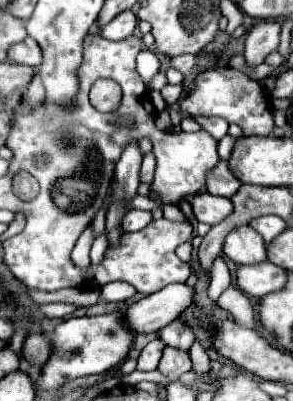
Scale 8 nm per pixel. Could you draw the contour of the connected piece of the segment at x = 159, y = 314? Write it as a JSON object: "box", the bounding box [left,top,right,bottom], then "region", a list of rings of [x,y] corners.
{"box":[122,283,194,335],"region":[[[172,283],[158,293],[142,297],[122,311],[124,323],[136,335],[158,333],[166,323],[172,323],[194,297],[194,289],[184,283]]]}

